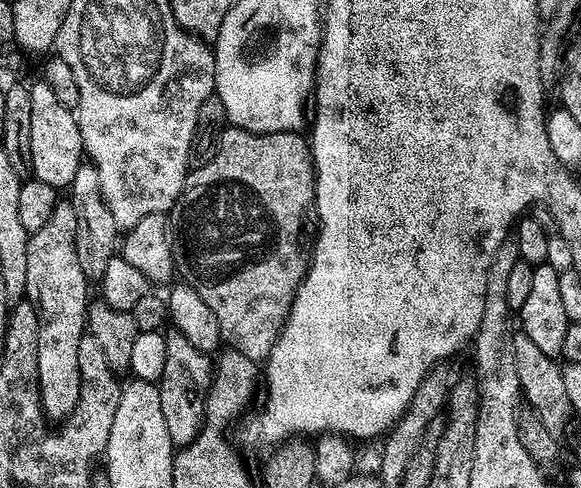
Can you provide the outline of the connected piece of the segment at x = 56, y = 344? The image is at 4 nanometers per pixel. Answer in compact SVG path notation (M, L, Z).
M70 201L57 202L50 221L42 229L31 232L26 249L27 302L36 308L40 322L38 333L38 373L40 374L40 406L49 420L64 419L82 403L80 367L82 371L82 344L86 338L88 321L88 287L90 280L78 265L76 230L78 217Z

